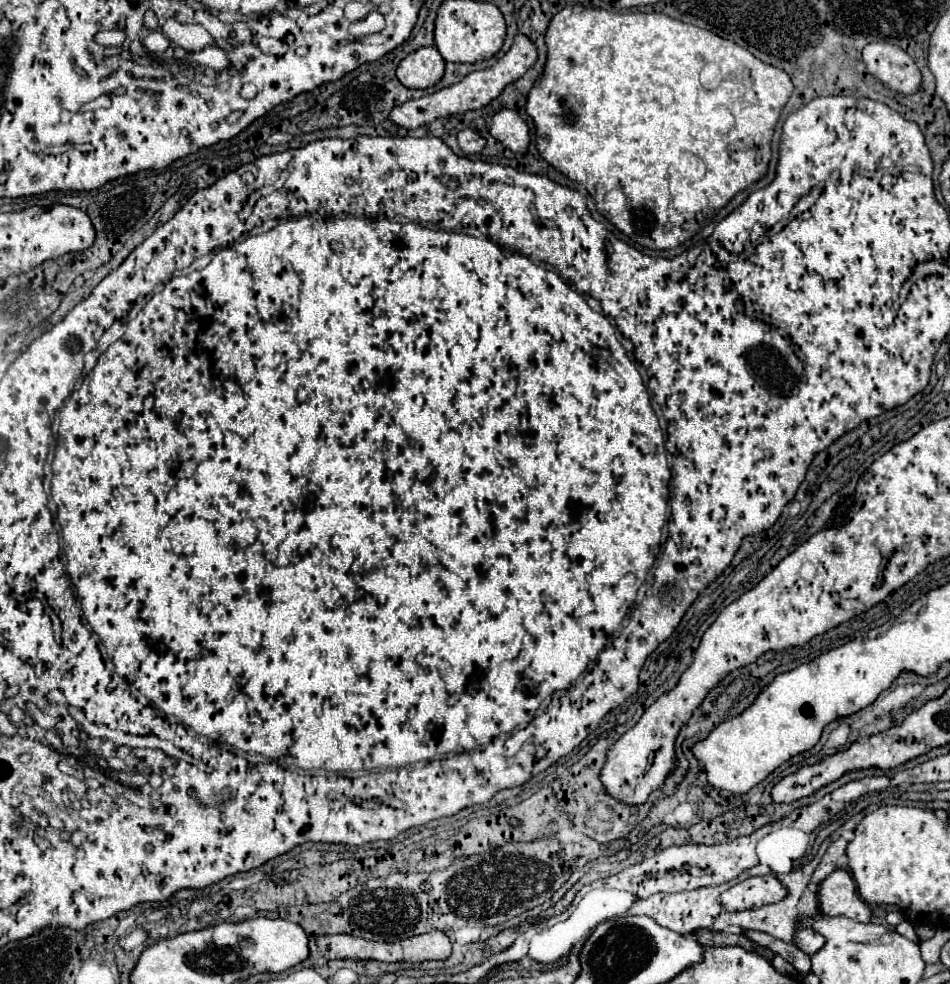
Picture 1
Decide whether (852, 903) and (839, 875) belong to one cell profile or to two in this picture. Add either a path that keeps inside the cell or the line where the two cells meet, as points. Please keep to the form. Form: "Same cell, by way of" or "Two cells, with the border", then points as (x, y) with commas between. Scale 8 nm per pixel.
Same cell, by way of (848, 888)

